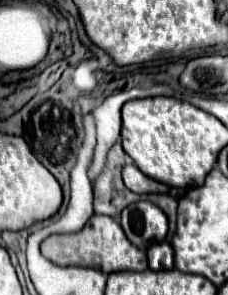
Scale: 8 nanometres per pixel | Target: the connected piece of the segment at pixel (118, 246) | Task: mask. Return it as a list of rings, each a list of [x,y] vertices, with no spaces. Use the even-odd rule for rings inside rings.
[[[92,216],[90,222],[74,234],[52,234],[42,242],[42,254],[58,264],[58,266],[88,266],[88,268],[98,268],[104,274],[110,272],[120,272],[120,270],[146,270],[148,260],[142,250],[132,246],[122,230],[122,226],[108,216]]]

